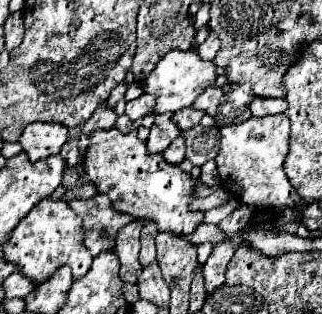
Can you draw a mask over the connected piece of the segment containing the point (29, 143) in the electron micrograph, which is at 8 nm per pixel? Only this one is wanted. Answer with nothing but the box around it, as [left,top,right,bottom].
[20,122,68,162]

